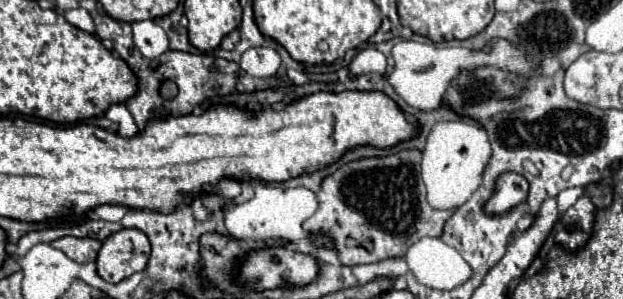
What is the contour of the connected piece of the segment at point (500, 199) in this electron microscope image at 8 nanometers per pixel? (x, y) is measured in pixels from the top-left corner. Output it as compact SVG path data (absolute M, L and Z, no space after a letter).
M503 172L497 182L493 196L485 202L485 214L487 216L503 216L525 202L525 196L529 194L529 184L523 174L517 172Z

